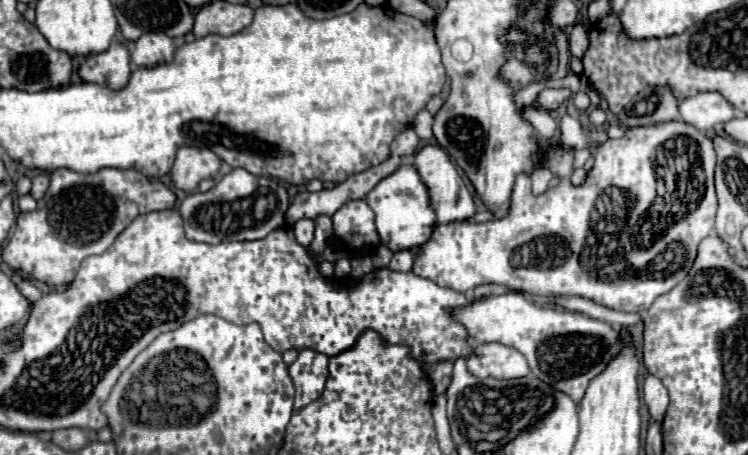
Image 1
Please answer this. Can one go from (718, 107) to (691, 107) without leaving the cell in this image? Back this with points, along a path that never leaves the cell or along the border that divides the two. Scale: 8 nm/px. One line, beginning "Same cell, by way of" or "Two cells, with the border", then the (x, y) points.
Same cell, by way of (704, 117)

